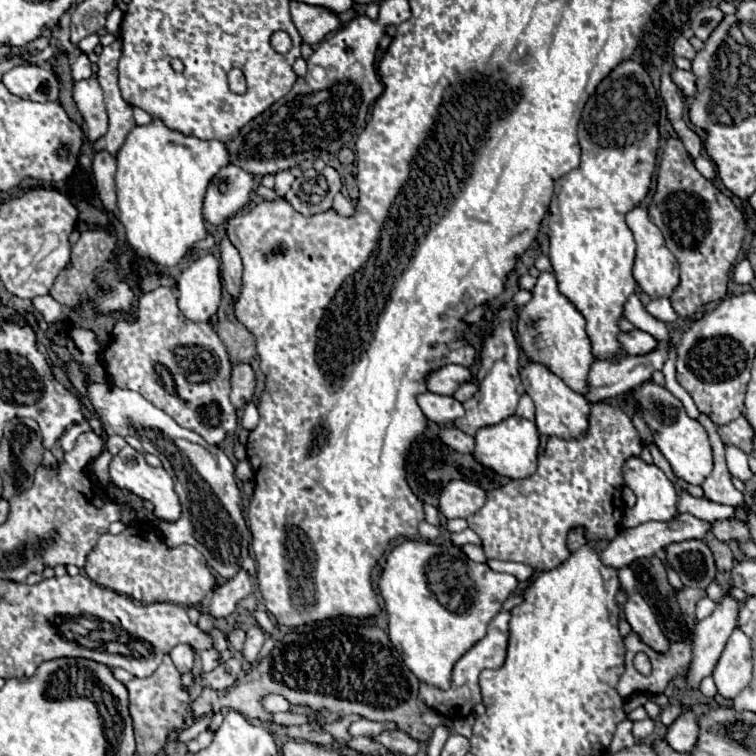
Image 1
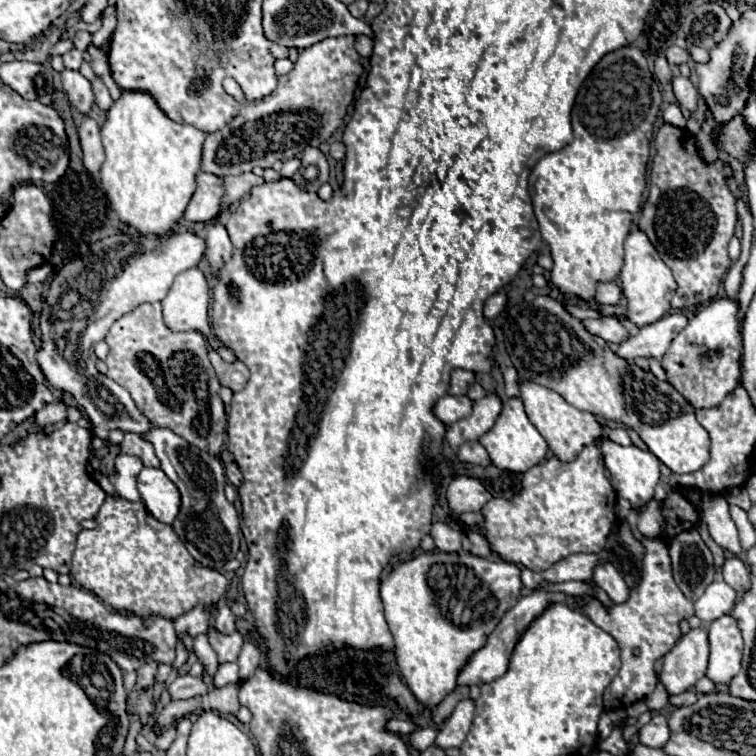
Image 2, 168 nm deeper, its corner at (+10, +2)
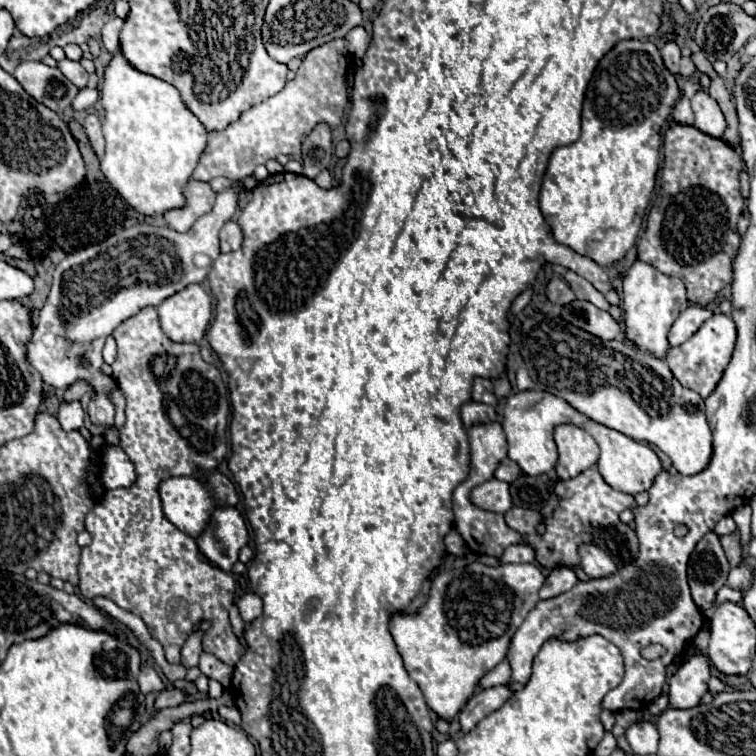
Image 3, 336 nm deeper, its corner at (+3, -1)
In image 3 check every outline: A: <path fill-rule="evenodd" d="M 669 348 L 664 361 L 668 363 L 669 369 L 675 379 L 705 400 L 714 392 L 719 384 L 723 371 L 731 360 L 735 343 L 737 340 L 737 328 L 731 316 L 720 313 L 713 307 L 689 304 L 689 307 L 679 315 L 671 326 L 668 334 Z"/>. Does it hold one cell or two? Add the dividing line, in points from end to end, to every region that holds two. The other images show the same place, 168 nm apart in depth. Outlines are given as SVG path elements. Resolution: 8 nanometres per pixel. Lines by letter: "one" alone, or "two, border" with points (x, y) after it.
A: two, border (715, 310), (695, 332), (681, 344), (672, 347)

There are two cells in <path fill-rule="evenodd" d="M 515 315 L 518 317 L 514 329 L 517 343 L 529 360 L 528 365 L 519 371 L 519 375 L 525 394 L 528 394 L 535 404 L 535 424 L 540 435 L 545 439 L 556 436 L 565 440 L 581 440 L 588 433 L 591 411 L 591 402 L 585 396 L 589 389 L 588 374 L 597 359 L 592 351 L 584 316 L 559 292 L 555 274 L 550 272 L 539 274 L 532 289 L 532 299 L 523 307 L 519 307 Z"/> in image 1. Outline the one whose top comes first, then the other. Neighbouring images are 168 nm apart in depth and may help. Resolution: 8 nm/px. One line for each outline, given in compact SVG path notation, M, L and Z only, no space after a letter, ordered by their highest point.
M542 272L532 289L532 299L516 310L518 317L514 329L519 343L530 362L546 366L555 376L561 378L571 390L578 394L588 393L588 374L597 356L593 354L587 323L576 306L559 292L555 274Z
M528 361L519 371L525 394L535 404L535 424L542 438L556 436L565 440L581 440L588 433L591 402L585 395L578 394L564 384L561 378L550 372L546 366Z

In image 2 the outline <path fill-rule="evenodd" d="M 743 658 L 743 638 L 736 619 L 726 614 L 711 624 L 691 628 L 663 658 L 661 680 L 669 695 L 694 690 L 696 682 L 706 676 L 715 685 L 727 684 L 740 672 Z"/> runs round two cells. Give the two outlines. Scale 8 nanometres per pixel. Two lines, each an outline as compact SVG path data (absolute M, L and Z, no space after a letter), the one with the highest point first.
M726 614L707 626L709 663L705 676L715 685L727 684L740 672L743 638L736 619Z
M707 626L691 628L663 658L661 680L669 695L694 690L696 682L707 673L709 663Z

